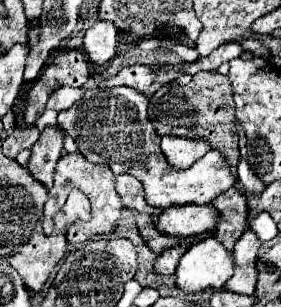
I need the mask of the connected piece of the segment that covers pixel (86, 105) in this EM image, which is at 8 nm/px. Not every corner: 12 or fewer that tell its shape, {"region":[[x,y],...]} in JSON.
{"region":[[134,88],[86,90],[58,122],[92,164],[136,176],[150,206],[236,184],[216,150],[170,166]]}

